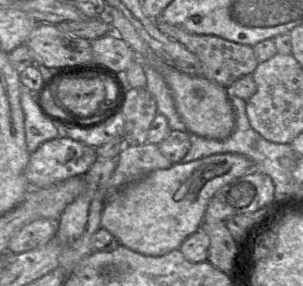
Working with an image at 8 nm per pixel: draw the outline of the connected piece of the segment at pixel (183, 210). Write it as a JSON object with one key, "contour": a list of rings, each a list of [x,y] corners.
{"contour":[[[236,153],[215,154],[189,163],[175,163],[170,168],[154,170],[140,180],[113,193],[101,213],[101,228],[109,231],[120,245],[145,256],[163,256],[178,249],[183,241],[203,223],[208,203],[224,185],[253,170],[252,162]]]}

